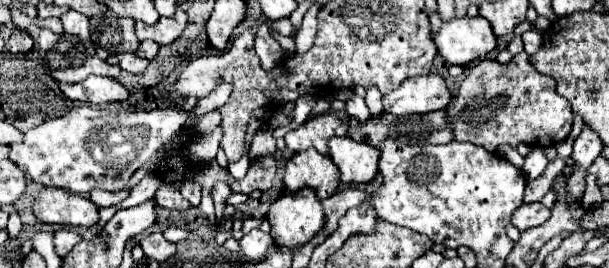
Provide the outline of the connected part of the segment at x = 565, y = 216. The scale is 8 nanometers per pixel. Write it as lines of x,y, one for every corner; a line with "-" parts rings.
559,174
553,180
551,190
557,194
557,200
551,208
551,218
545,224
541,224
541,246
557,234
579,230
581,218
585,214
581,204
577,208
569,208
569,204
567,204
567,176

